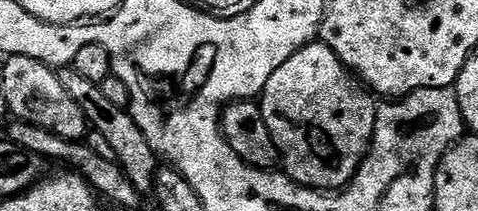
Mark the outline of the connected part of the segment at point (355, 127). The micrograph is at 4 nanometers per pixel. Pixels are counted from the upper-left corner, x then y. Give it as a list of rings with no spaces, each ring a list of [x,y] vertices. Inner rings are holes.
[[[311,43],[296,51],[268,79],[260,95],[264,123],[278,148],[286,176],[305,189],[345,189],[358,173],[374,139],[378,111],[373,99],[329,45]]]

